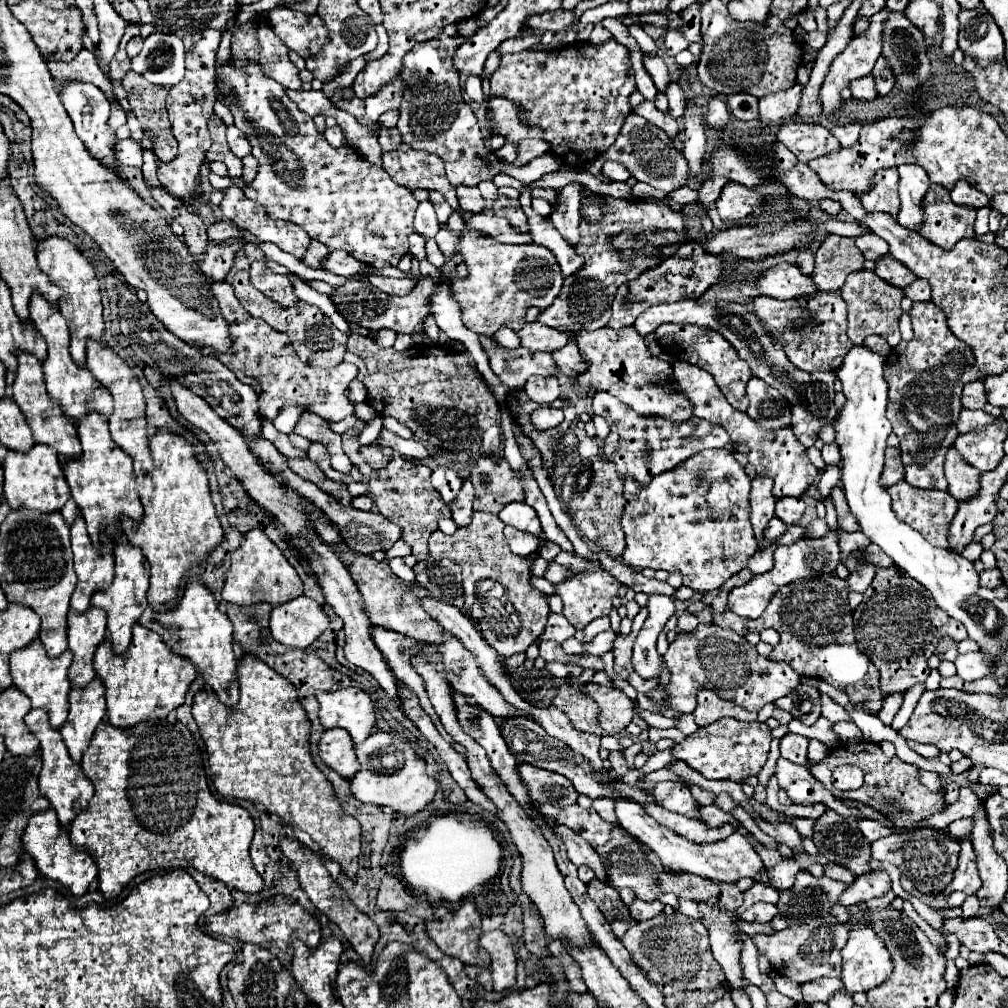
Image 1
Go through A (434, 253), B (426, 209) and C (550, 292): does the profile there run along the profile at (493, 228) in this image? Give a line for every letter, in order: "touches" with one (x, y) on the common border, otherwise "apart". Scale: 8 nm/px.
A: apart
B: apart
C: touches (496, 239)

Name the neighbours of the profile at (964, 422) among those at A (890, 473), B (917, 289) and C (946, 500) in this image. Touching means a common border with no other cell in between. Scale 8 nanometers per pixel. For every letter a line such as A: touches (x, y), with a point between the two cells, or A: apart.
A: apart
B: apart
C: apart

